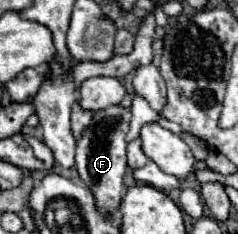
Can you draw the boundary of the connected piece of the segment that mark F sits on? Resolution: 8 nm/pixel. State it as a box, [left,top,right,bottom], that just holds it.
[75,104,131,214]

